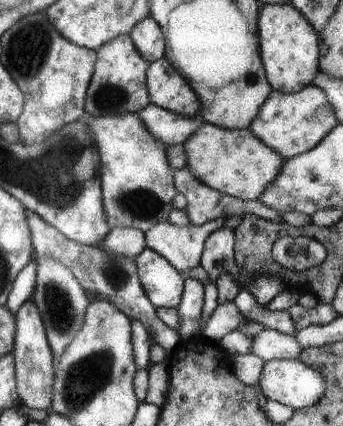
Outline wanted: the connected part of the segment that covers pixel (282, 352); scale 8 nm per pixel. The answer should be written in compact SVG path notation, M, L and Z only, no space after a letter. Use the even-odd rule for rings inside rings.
M270 328L260 331L250 345L250 354L264 359L300 359L302 345L294 339L293 334L284 334Z

